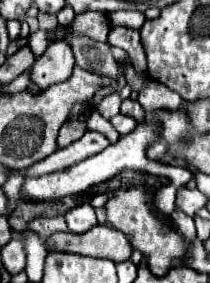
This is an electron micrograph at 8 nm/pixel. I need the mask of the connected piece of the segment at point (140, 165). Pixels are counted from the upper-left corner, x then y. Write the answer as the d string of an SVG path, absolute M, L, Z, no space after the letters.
M141 122L131 134L121 136L117 144L111 144L103 152L99 152L95 156L89 156L87 160L81 160L79 164L67 168L67 172L53 172L51 176L37 176L35 180L25 180L23 186L21 186L21 200L23 202L51 202L55 198L81 194L83 190L87 190L87 188L91 188L95 184L101 184L105 180L113 178L121 170L141 170L141 172L155 176L165 176L170 180L167 189L158 189L154 198L157 208L164 214L171 215L175 209L176 193L179 186L185 186L193 178L193 172L186 167L161 165L160 163L147 160L145 150L155 140L157 140L157 124L155 122L147 122L147 124Z

